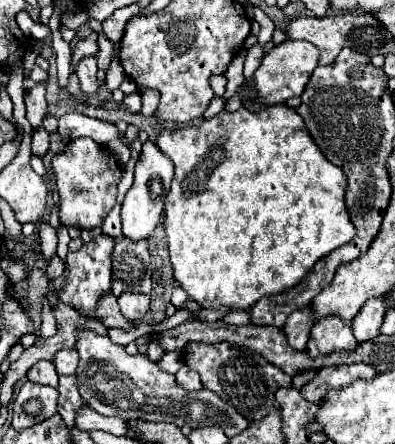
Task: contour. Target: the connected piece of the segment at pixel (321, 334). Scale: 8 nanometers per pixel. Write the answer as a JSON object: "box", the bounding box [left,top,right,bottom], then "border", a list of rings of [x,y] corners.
{"box":[306,316,358,358],"border":[[[332,316],[312,326],[306,350],[308,350],[308,356],[314,358],[314,356],[326,356],[332,352],[352,352],[356,346],[358,346],[358,340],[354,338],[350,324]]]}

